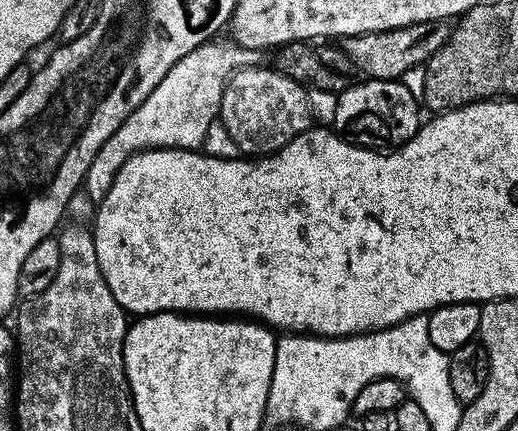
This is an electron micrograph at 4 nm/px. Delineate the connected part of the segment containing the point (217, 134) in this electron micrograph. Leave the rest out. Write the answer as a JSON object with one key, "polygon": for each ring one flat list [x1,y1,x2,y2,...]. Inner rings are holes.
{"polygon":[[210,42,201,44,191,54,184,56,151,90,144,102,121,123,119,130,103,142,99,154,89,167,89,176,98,176,102,182,108,182,117,175,117,171,137,152,148,152,151,148,188,148,197,150,202,147,207,156,238,155,237,143,227,134,227,126,223,126,218,119,221,110,221,99,225,93,225,85,230,76,238,68,248,68,258,63,258,53,252,48,241,48,235,42,217,44]]}

